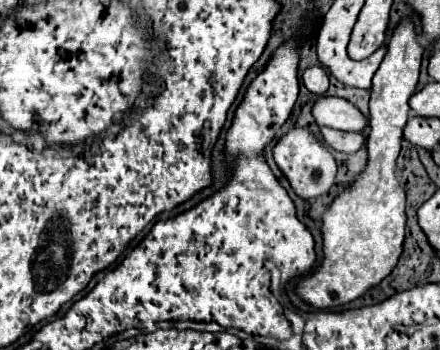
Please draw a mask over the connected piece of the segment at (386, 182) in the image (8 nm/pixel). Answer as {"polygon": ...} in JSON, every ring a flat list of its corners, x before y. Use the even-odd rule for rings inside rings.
{"polygon":[[404,21,400,25,396,25,390,41,388,41,388,51,386,57,380,65,380,69,376,71,374,79,372,79,372,97,370,97,370,135,368,135,368,165,362,173,362,177,358,177,348,191,340,193,334,203,330,205,328,213,324,213,322,217,322,233,324,233,324,261,322,265,310,273,308,277,304,277,300,281,300,285,296,287,298,295,308,301,314,307,326,309,326,307,334,307,334,305,344,305,348,301,354,301,356,297,360,297,366,289,378,285,388,273,390,269,394,269,394,265,398,263,398,257,402,253,402,243,404,243,404,225,406,225,406,215,404,215,404,207,406,207,406,195,402,191,402,185,398,183,396,175,394,175,394,161,400,153,400,141,402,141,402,133,404,133,404,125,408,119,408,99,414,93,414,87,418,83,418,73,420,73,420,61,422,61,422,47,416,39,414,27,410,21]]}

